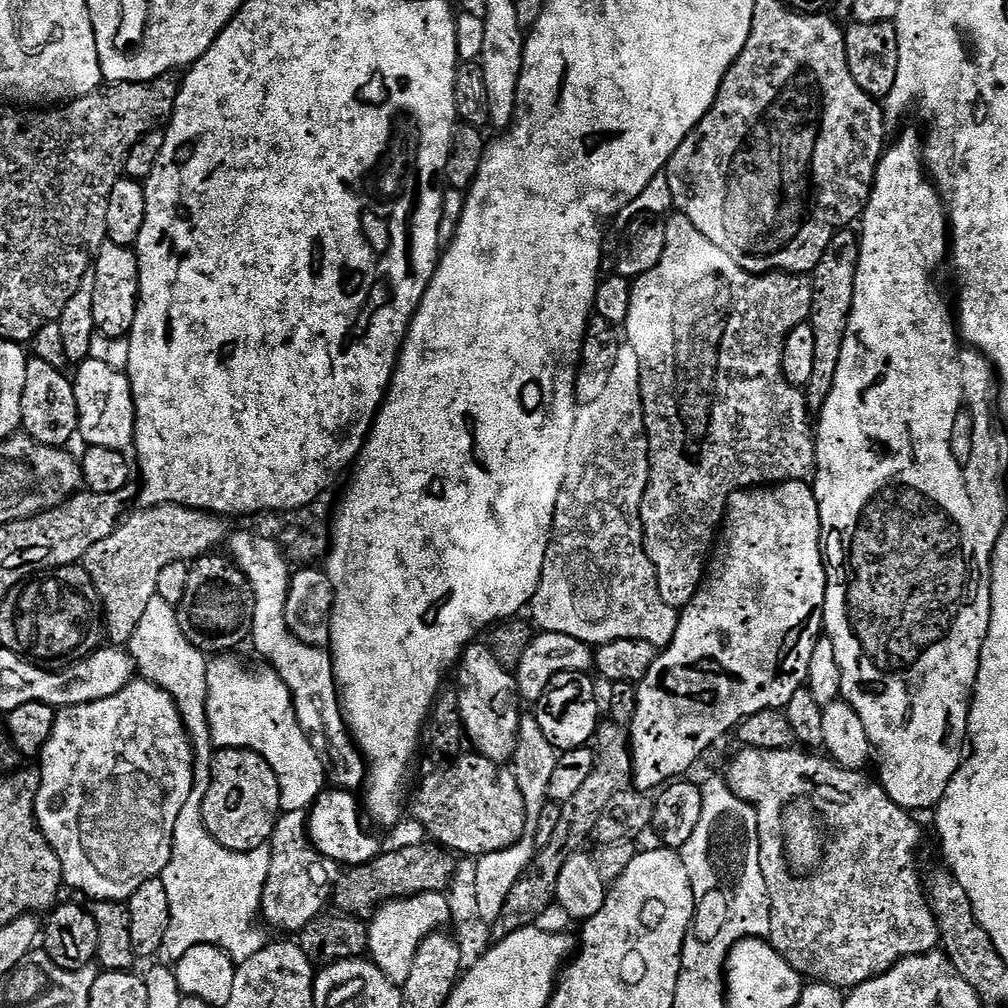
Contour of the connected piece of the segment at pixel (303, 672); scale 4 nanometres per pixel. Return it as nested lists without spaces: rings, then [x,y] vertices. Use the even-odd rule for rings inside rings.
[[[233,531],[226,541],[226,552],[232,563],[246,574],[254,594],[250,644],[256,647],[257,654],[268,663],[265,665],[276,673],[291,693],[295,717],[322,762],[327,783],[341,791],[357,791],[356,788],[367,779],[367,764],[345,726],[331,653],[299,641],[286,622],[292,569],[281,545],[279,548],[268,536]]]

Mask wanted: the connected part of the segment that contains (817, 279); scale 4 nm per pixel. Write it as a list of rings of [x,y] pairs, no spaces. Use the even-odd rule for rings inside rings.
[[[845,230],[830,238],[826,254],[810,274],[812,282],[812,315],[814,330],[814,374],[806,389],[809,409],[818,410],[830,398],[834,386],[834,374],[838,374],[838,358],[842,358],[842,342],[846,338],[846,326],[850,322],[850,310],[854,302],[854,278],[860,257],[860,238],[855,231]]]

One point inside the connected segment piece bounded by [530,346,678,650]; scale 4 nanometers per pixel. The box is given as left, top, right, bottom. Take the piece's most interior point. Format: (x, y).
(598, 585)

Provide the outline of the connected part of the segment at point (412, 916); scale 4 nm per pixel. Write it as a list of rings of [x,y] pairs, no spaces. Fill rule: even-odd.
[[[442,892],[388,901],[376,911],[368,924],[368,952],[372,963],[378,965],[386,978],[390,978],[395,984],[404,984],[410,975],[411,963],[414,962],[420,943],[432,933],[439,933],[450,918],[448,898]]]

